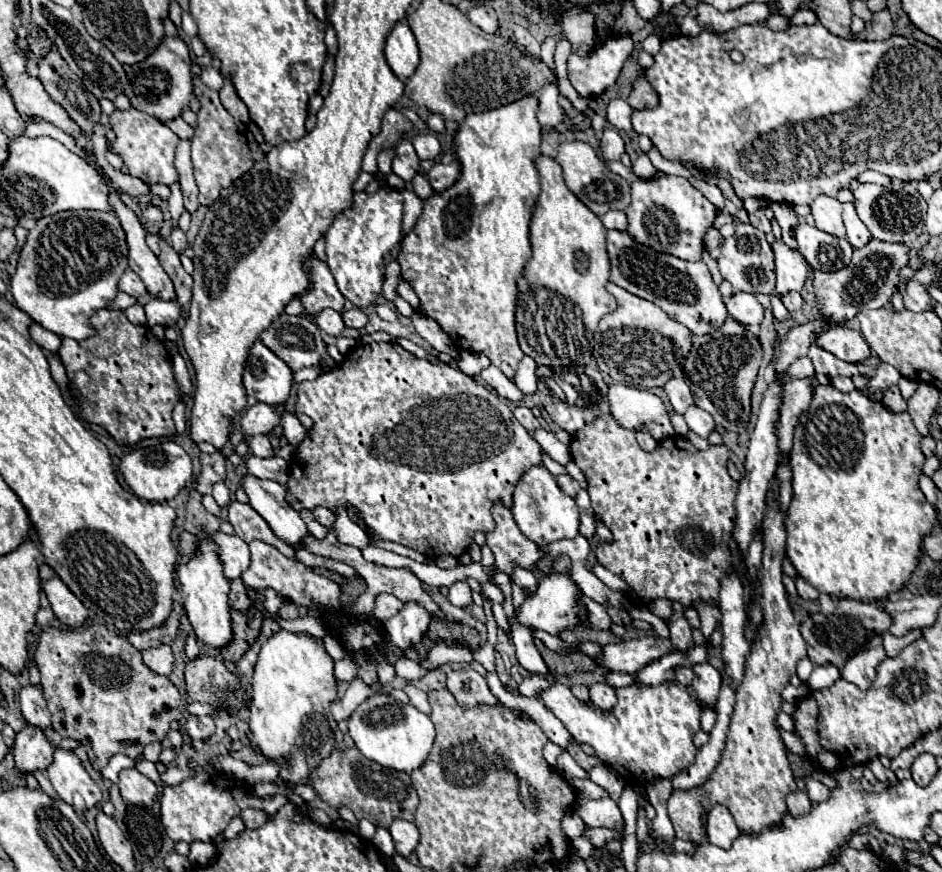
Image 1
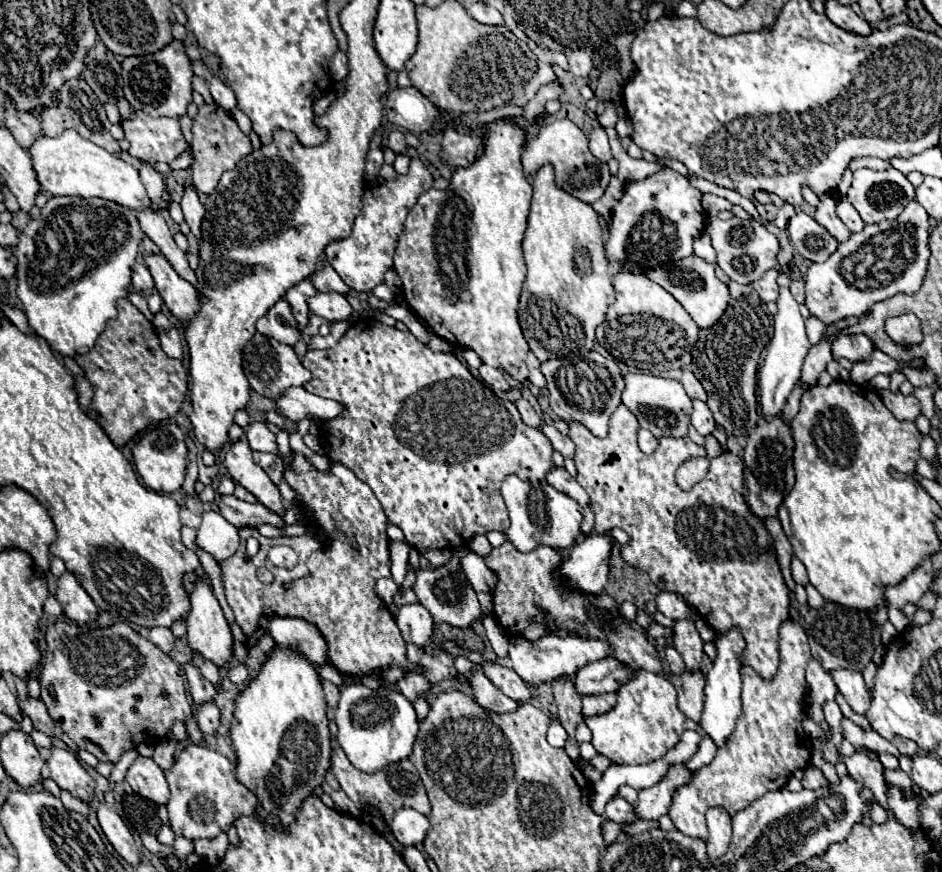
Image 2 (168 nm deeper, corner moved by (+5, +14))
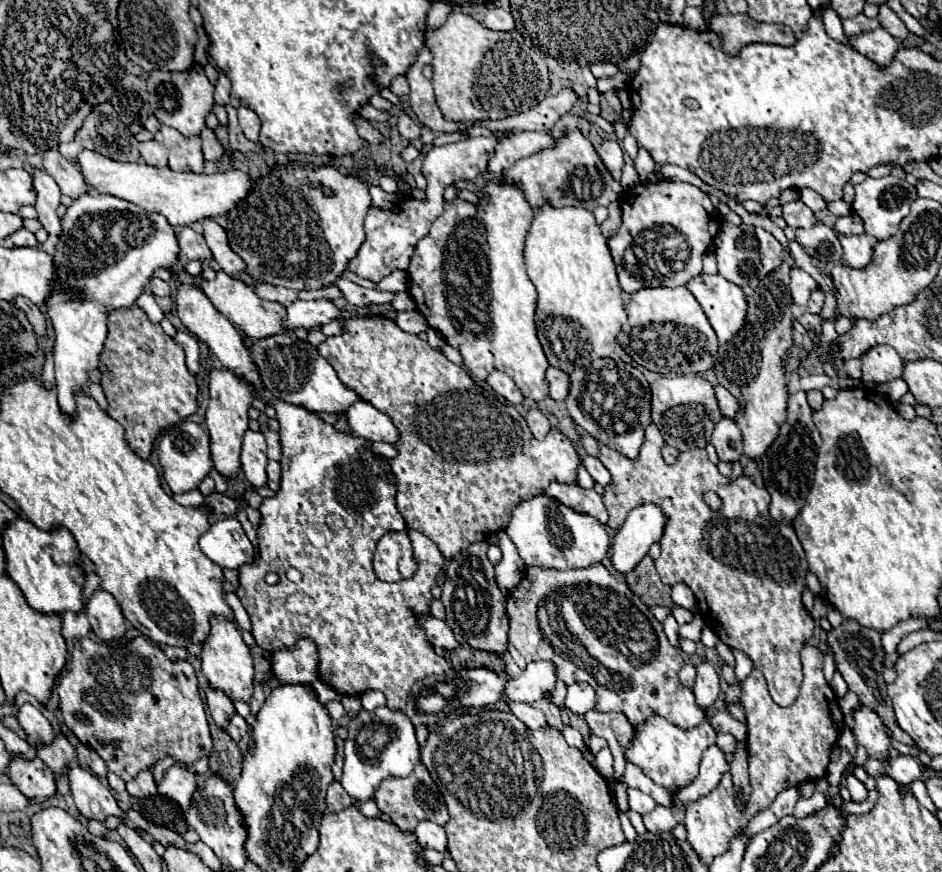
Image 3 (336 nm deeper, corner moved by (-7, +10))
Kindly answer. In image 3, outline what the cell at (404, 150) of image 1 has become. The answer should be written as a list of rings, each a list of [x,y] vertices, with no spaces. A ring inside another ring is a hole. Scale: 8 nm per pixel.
[[[401,114],[401,116],[399,116],[397,130],[399,130],[399,134],[401,134],[405,140],[409,140],[409,142],[415,140],[415,138],[419,138],[419,134],[421,134],[419,124],[417,124],[415,120],[411,120],[407,114]]]

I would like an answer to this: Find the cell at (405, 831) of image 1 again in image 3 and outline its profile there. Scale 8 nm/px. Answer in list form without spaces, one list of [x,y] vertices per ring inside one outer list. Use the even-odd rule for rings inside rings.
[[[421,820],[421,824],[417,824],[417,828],[415,828],[415,836],[423,848],[435,848],[439,852],[445,852],[445,848],[447,848],[447,838],[445,838],[443,826],[433,824],[431,820]]]

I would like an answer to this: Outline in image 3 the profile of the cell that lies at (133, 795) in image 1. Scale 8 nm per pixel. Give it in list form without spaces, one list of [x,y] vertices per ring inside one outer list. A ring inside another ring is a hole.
[[[171,766],[163,778],[157,782],[157,794],[171,798],[181,806],[181,810],[187,810],[193,798],[193,792],[197,790],[197,776],[189,770]]]

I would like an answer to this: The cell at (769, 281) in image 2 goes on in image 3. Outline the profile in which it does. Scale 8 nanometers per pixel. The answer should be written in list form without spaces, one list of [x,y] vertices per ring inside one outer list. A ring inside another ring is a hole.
[[[791,270],[791,298],[795,304],[807,304],[809,294],[817,290],[817,282],[803,270]]]

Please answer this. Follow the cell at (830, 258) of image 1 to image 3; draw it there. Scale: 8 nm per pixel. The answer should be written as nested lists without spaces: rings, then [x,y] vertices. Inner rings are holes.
[[[817,222],[813,228],[799,228],[795,238],[803,250],[821,262],[839,262],[843,258],[843,248],[837,234],[823,222]]]

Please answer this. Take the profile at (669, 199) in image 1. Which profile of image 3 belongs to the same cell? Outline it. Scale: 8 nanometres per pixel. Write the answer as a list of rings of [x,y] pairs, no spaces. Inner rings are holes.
[[[673,180],[637,184],[621,200],[621,210],[623,226],[607,242],[617,266],[619,286],[625,292],[633,294],[635,290],[655,286],[677,288],[701,274],[703,254],[713,244],[721,226],[721,216],[707,192]],[[653,264],[659,274],[653,274]]]

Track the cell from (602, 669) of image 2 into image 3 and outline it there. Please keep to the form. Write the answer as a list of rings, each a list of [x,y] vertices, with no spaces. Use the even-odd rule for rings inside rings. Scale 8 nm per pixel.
[[[571,684],[567,688],[567,698],[565,698],[565,706],[575,712],[575,714],[585,714],[591,708],[595,708],[597,704],[597,694],[593,692],[593,688],[589,688],[589,684]]]

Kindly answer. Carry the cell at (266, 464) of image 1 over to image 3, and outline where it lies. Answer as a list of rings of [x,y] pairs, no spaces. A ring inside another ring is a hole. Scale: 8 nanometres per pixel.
[[[269,460],[269,464],[267,464],[267,476],[269,476],[267,486],[277,492],[279,490],[279,484],[281,484],[281,466],[279,466],[279,462]]]

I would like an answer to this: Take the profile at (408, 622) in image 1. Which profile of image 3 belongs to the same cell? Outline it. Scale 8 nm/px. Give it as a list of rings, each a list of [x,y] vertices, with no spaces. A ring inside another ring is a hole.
[[[417,614],[417,622],[421,624],[421,628],[425,630],[429,642],[433,646],[439,646],[443,650],[453,650],[457,648],[457,640],[451,632],[451,628],[443,622],[443,620],[437,620],[435,616],[431,614]]]

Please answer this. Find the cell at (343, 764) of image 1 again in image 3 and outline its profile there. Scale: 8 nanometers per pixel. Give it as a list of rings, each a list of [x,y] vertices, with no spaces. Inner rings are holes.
[[[421,762],[405,778],[389,778],[389,780],[383,780],[381,786],[377,788],[373,800],[377,802],[379,810],[383,814],[389,814],[391,820],[401,830],[415,830],[415,826],[421,820],[431,820],[431,822],[437,822],[441,826],[445,826],[445,822],[449,820],[449,814],[447,814],[447,806],[443,802],[443,796],[441,796],[437,784],[433,782],[433,778],[429,776],[427,768]]]

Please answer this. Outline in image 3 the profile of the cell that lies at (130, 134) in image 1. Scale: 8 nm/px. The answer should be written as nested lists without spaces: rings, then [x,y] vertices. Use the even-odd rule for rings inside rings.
[[[161,126],[153,140],[163,144],[169,150],[169,168],[177,172],[201,172],[203,170],[203,154],[201,154],[201,138],[199,136],[181,136],[175,128]]]

